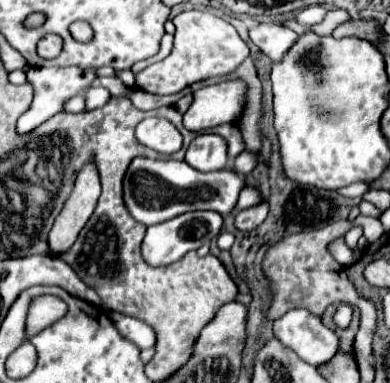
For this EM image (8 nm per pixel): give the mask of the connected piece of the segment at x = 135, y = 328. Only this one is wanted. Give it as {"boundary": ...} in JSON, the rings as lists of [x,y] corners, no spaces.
{"boundary":[[[115,311],[109,313],[109,315],[111,315],[117,331],[119,331],[127,341],[135,343],[139,349],[149,349],[149,347],[155,345],[155,331],[153,331],[147,323],[135,319],[135,317],[127,317],[127,315],[115,313]]]}

